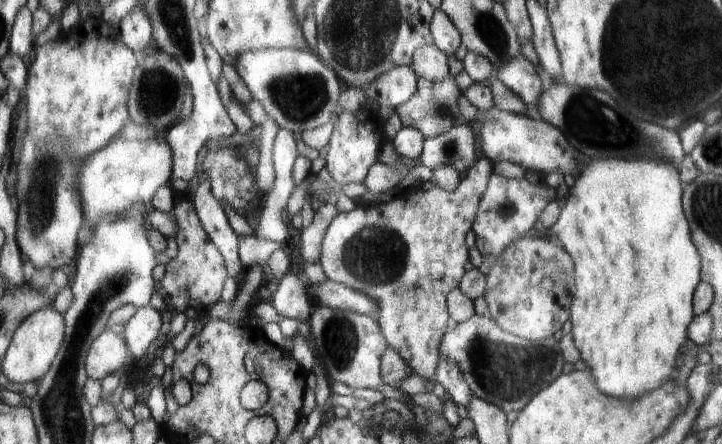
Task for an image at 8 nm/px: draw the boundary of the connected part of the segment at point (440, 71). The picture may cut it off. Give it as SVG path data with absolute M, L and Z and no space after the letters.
M434 43L421 46L412 55L412 64L415 75L426 80L444 80L450 72L446 63L446 56Z

